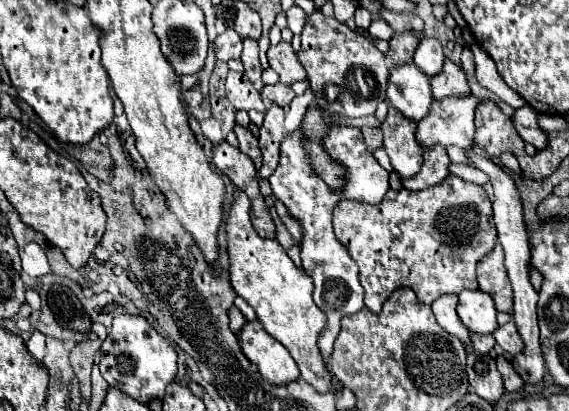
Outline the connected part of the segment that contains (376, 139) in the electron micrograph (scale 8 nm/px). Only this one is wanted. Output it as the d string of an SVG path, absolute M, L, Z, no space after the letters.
M362 127L368 151L374 151L376 147L382 147L382 133L378 127Z

